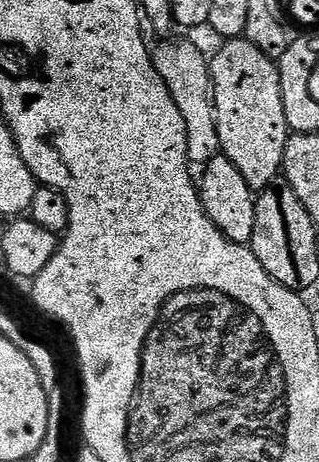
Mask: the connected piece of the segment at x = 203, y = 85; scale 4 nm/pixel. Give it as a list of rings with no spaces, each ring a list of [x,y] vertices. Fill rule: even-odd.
[[[187,38],[173,39],[162,41],[165,43],[154,49],[152,58],[158,74],[165,80],[174,103],[185,119],[188,161],[195,166],[204,166],[220,153],[220,137],[217,136],[214,103],[210,93],[210,63]]]

